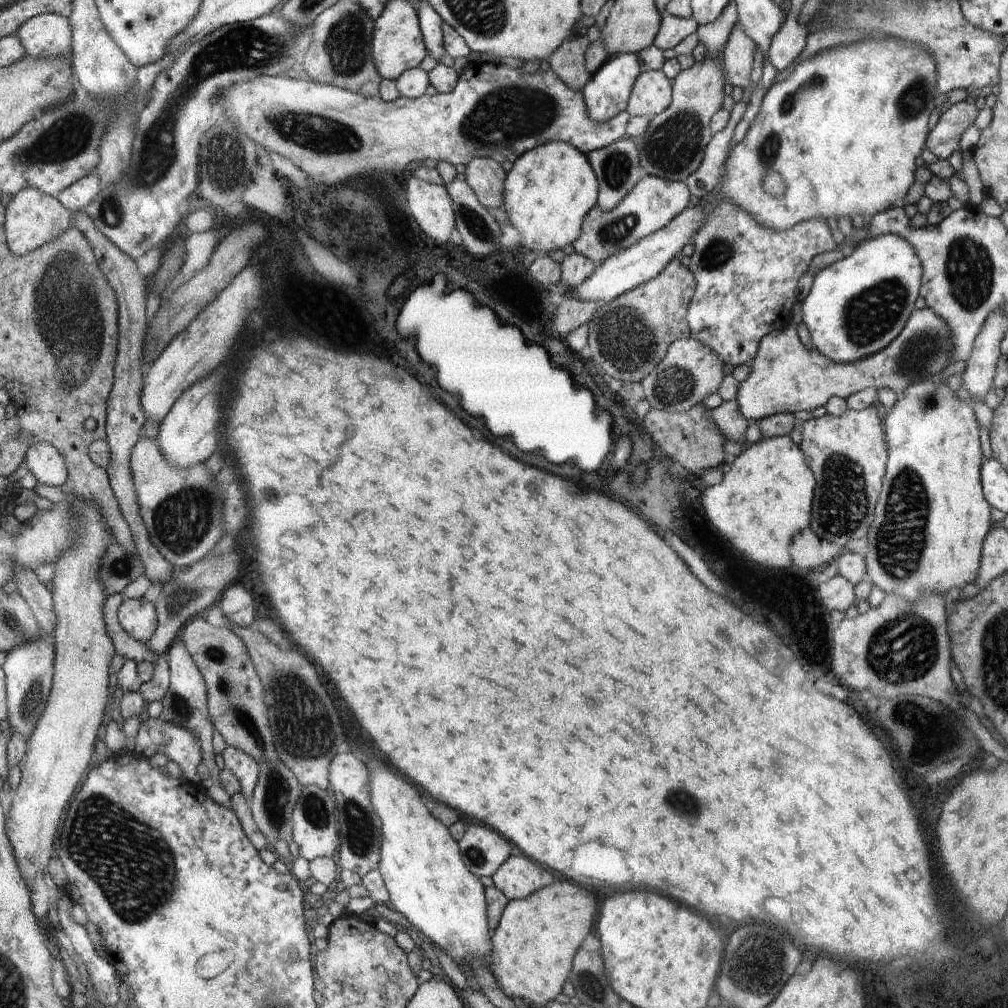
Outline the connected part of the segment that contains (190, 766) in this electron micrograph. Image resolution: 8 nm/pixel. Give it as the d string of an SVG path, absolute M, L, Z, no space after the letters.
M147 715L142 716L142 724L138 734L134 737L135 747L133 753L142 757L150 758L154 755L164 754L168 761L176 762L182 768L183 779L194 785L201 785L200 776L196 774L196 768L202 761L202 746L198 738L190 730L176 726L172 722L166 722L162 718L151 718Z

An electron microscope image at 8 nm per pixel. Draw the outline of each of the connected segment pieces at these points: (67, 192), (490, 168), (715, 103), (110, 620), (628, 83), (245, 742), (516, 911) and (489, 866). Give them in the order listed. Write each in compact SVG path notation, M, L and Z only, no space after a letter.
M91 173L71 184L63 192L58 192L56 198L68 211L78 213L96 198L101 185L102 182L100 182L99 178L94 173Z
M476 157L465 164L464 180L486 208L498 208L503 203L503 184L507 175L501 164L489 158Z
M706 56L702 62L695 64L686 70L681 71L672 84L672 103L664 112L654 116L648 124L648 129L642 136L635 140L636 148L640 152L641 171L645 175L658 176L664 180L684 181L696 172L705 156L707 145L713 139L710 129L710 120L716 112L723 108L724 84L726 72L722 74L722 66L714 56Z
M121 593L112 594L112 596L106 597L104 602L104 622L106 622L108 636L114 642L115 654L119 654L127 660L134 660L136 663L156 662L160 656L154 650L150 650L146 643L134 640L117 622L116 614L118 613L121 596Z
M620 52L620 54L608 57L604 64L591 75L590 80L586 82L581 92L584 96L586 108L588 108L588 116L592 120L604 122L604 120L610 120L612 116L616 116L616 114L620 114L622 110L628 108L628 100L634 82L641 74L640 67L642 67L642 60L639 54Z
M203 616L189 620L179 638L204 678L213 729L218 730L228 746L246 752L258 764L260 776L249 801L254 822L272 849L278 840L292 842L292 808L302 787L276 756L266 718L264 688L242 640L229 628L216 628L208 624Z
M568 880L546 886L524 899L510 899L504 906L499 924L490 938L492 954L489 968L502 992L512 999L516 998L523 1006L527 1004L544 1006L554 1001L563 992L576 950L588 936L588 928L592 928L596 904L596 898L588 890L574 886Z
M476 824L466 828L457 844L464 865L478 879L492 877L516 851L494 830Z

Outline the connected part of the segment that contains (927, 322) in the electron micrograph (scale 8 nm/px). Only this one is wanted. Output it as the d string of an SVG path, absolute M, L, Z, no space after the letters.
M920 307L911 313L900 335L896 336L896 339L892 340L892 343L888 344L884 350L880 350L872 356L866 356L862 360L856 360L852 364L836 364L836 362L826 360L824 354L820 356L820 352L816 352L816 348L806 348L800 342L797 326L790 324L789 327L783 330L770 332L770 334L764 336L763 340L760 340L758 352L749 363L752 370L748 378L740 382L734 400L738 404L740 414L749 423L755 423L776 414L791 413L793 415L795 412L812 411L824 407L832 396L843 398L846 401L848 396L852 396L860 390L866 390L866 388L874 388L876 393L880 388L890 388L900 398L904 394L904 390L916 380L932 378L936 382L942 381L940 372L948 368L950 356L952 356L952 344L950 342L952 342L952 338L948 334L948 328L946 328L944 320L940 320L940 316L936 316L927 307Z

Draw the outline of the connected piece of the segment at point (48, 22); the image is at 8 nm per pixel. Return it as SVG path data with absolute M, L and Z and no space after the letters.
M43 13L24 22L15 34L29 57L60 58L70 48L69 32L64 16Z

